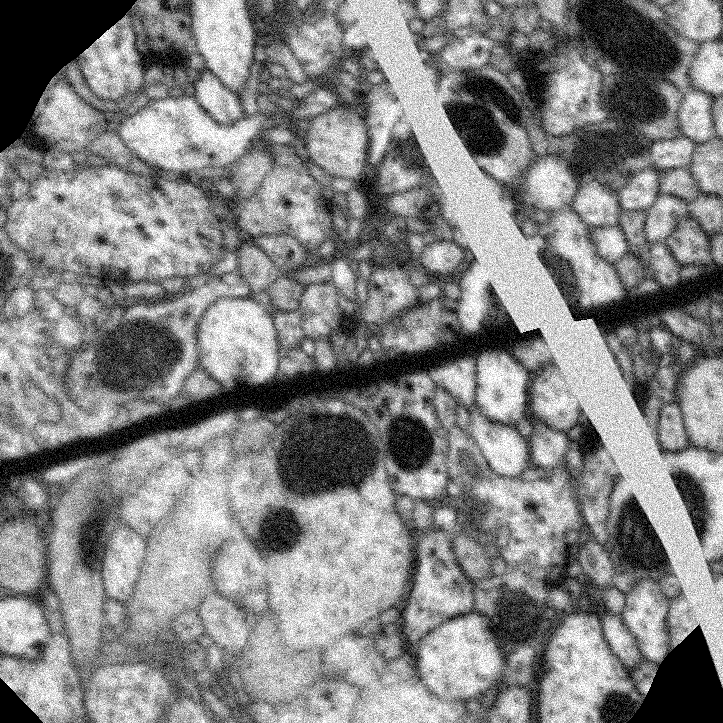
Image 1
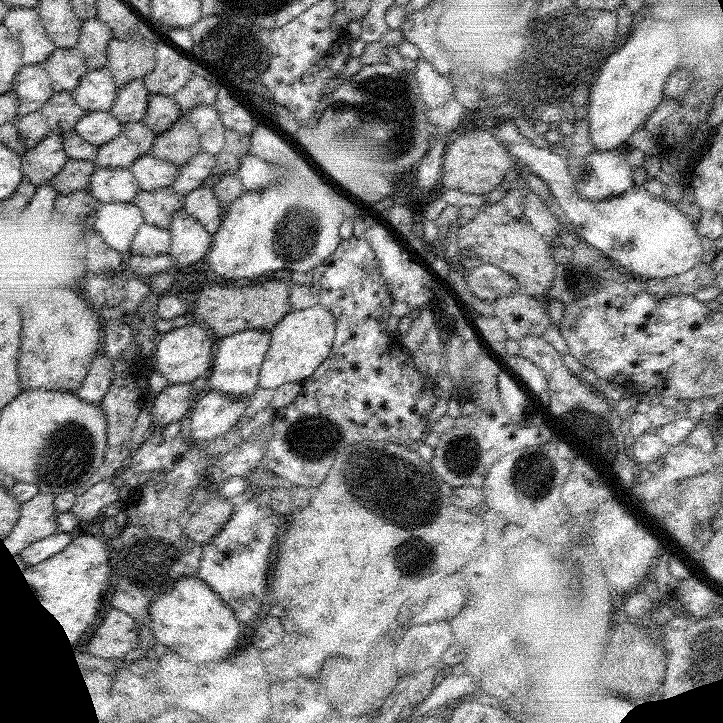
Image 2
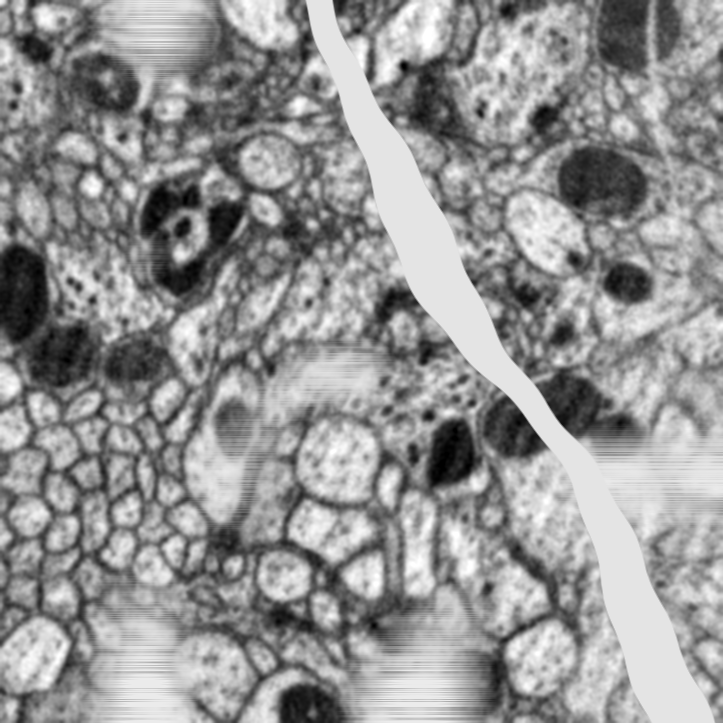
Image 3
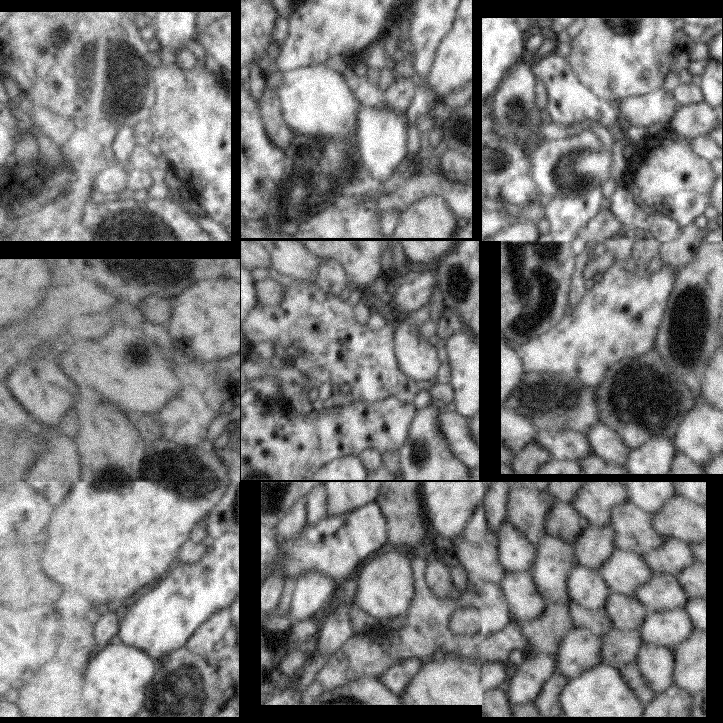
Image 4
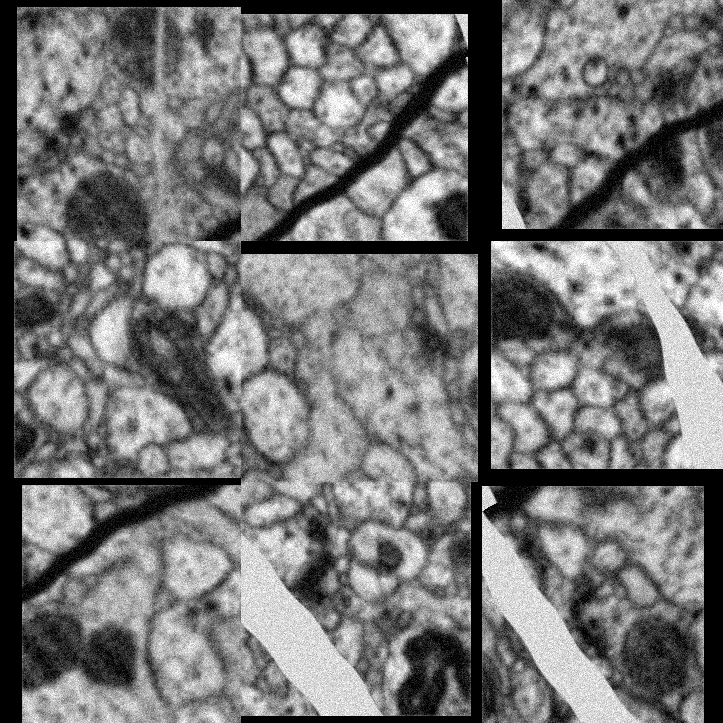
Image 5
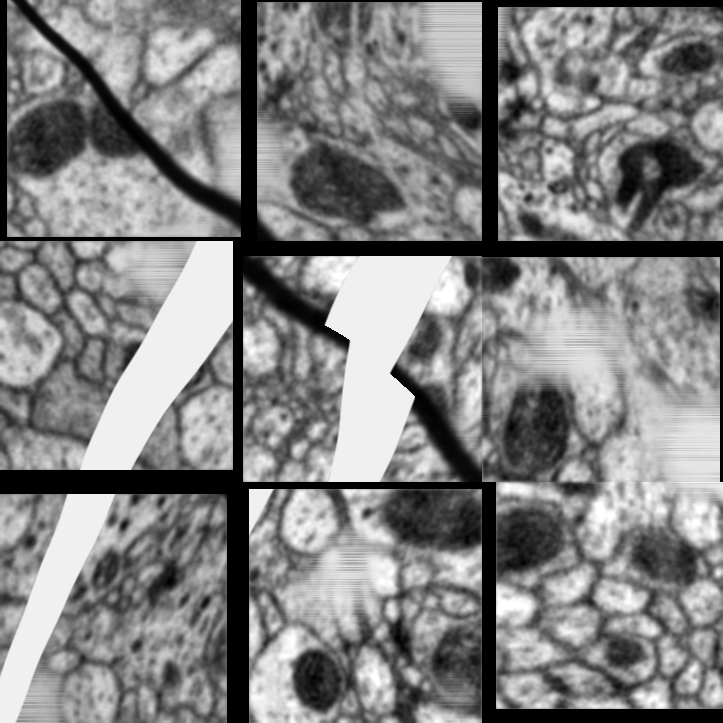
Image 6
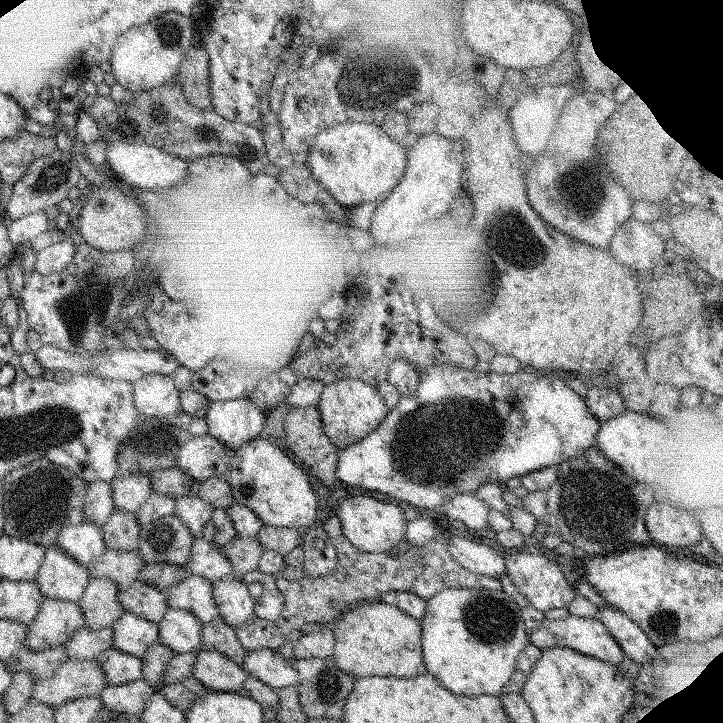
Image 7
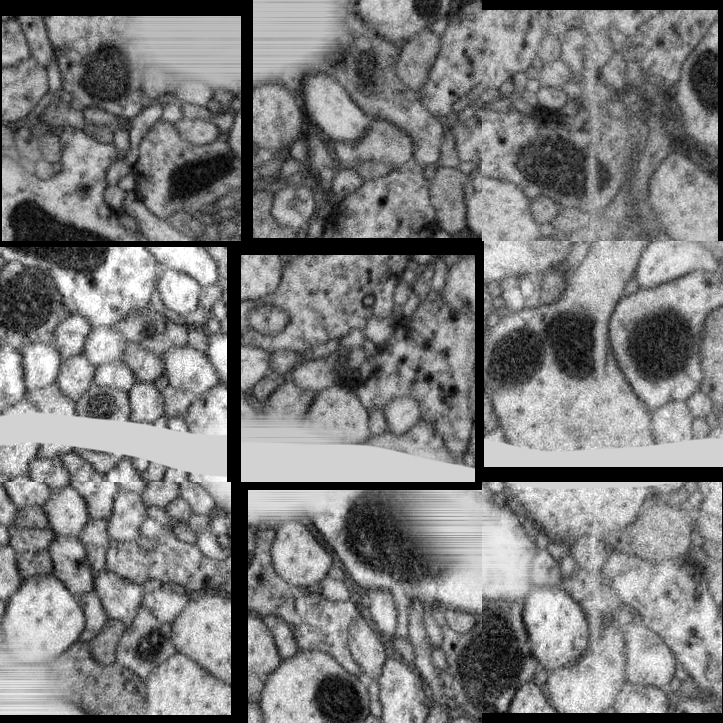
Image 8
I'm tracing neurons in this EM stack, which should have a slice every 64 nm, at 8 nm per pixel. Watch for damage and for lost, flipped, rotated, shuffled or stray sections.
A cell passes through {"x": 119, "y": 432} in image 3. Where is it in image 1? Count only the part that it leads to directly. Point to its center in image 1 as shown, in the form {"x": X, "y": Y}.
{"x": 669, "y": 209}

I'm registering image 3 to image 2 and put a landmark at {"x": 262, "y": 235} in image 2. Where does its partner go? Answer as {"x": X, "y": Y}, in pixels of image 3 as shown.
{"x": 212, "y": 461}

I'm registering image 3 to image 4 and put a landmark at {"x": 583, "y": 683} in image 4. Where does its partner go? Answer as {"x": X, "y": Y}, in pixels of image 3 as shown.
{"x": 58, "y": 627}

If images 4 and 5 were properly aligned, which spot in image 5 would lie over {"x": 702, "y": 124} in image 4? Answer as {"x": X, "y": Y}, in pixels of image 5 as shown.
{"x": 253, "y": 490}

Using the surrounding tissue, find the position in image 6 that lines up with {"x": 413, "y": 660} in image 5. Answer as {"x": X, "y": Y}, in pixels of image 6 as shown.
{"x": 621, "y": 168}

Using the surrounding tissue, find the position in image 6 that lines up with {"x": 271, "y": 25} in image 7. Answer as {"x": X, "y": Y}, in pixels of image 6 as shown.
{"x": 272, "y": 66}

